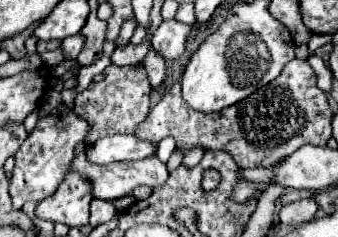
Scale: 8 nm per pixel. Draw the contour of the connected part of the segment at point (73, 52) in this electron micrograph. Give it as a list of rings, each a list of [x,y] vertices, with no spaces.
[[[81,34],[65,38],[62,41],[62,51],[65,59],[76,59],[80,50],[82,50],[82,46],[84,46],[84,42],[86,42],[86,39]]]

